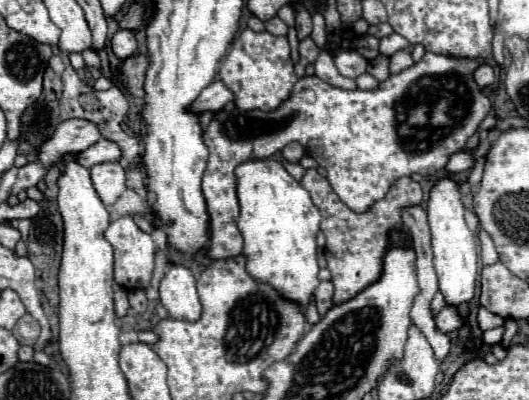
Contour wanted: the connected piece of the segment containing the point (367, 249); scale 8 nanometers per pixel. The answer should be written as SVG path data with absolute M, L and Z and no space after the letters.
M306 170L300 184L310 192L312 202L322 212L322 232L326 236L324 258L328 262L328 270L332 272L334 304L342 304L380 278L382 258L386 248L390 246L390 230L402 228L400 210L404 206L422 202L422 188L412 178L404 176L392 184L386 198L378 200L378 204L374 204L370 212L354 212L346 204L342 204L338 194L330 188L328 180L320 176L316 170Z

